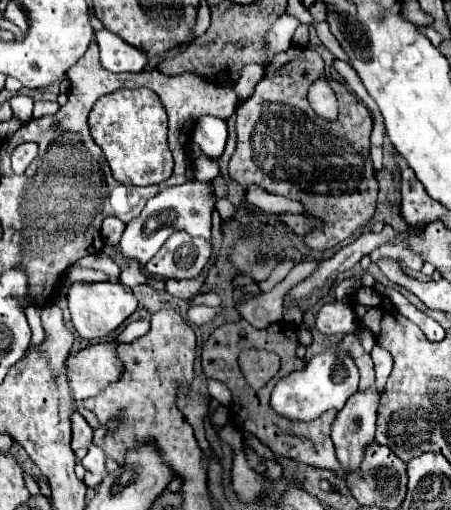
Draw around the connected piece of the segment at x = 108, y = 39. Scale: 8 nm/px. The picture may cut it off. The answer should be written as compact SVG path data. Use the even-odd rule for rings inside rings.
M101 29L95 31L95 41L99 41L99 59L101 67L111 73L139 73L147 65L147 55L129 43L123 43L115 33Z

